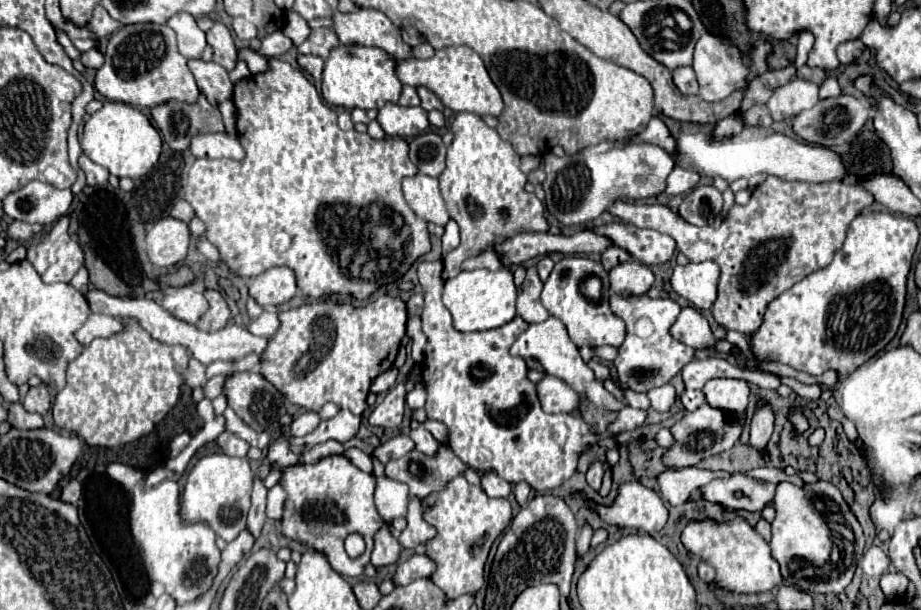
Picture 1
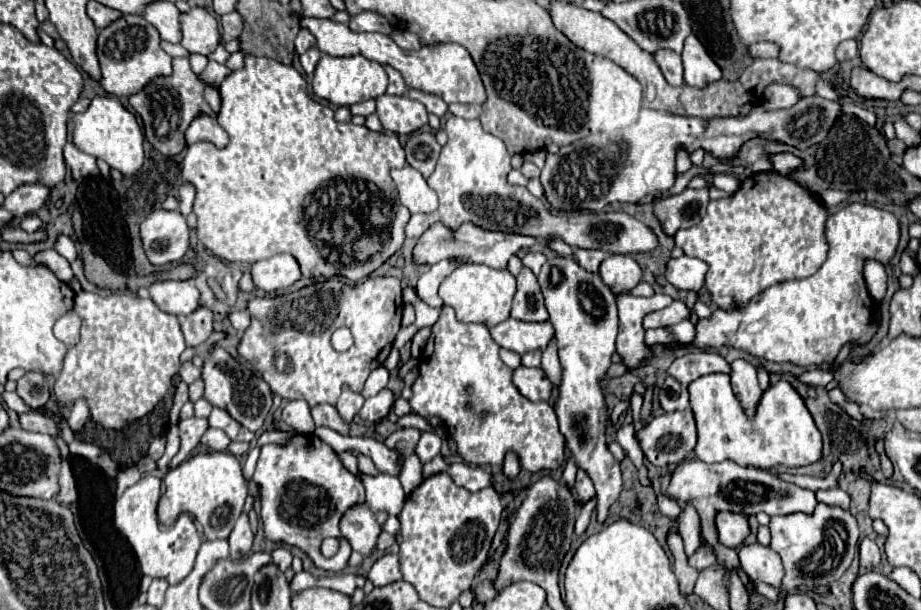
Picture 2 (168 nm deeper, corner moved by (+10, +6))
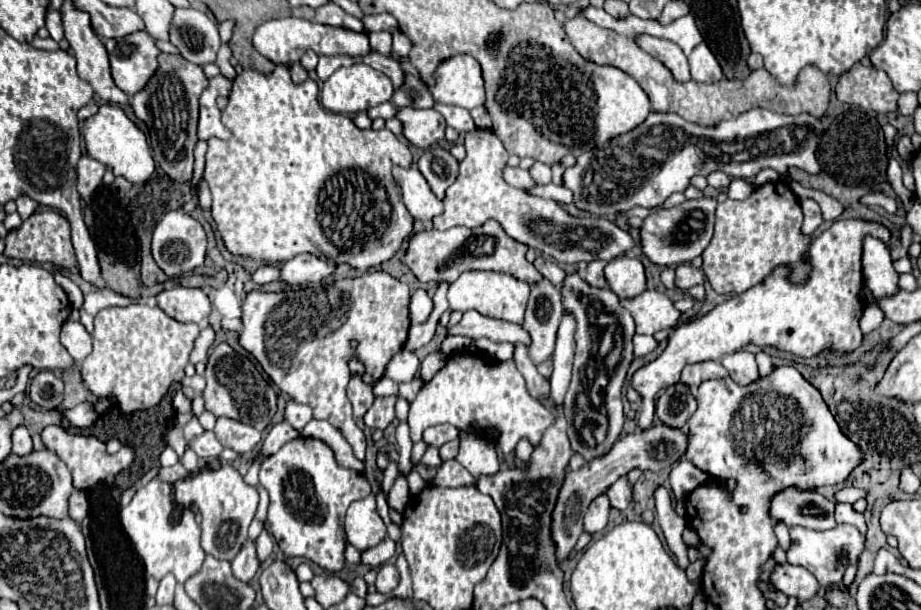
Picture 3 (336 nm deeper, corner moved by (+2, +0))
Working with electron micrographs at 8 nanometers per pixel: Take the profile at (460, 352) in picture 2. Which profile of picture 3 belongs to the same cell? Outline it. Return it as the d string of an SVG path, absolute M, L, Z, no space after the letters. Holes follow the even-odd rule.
M467 350L449 356L447 364L423 384L421 392L411 402L407 422L413 442L419 442L421 432L429 426L453 424L459 430L481 430L483 436L495 442L503 456L509 456L521 438L539 446L543 432L555 422L555 416L549 408L527 394L523 376L515 368L513 360L487 360Z

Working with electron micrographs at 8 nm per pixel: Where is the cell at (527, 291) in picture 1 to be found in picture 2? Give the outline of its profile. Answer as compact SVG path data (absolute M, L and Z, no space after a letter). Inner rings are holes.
M523 268L521 274L517 276L517 294L513 298L511 316L517 320L523 320L523 322L549 320L539 282L529 268Z

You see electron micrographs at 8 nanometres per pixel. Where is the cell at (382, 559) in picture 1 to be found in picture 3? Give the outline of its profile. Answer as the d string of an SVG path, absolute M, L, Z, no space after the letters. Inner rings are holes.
M373 492L367 498L357 500L349 506L345 518L345 534L347 542L353 544L359 552L377 546L387 536L387 528L377 512Z

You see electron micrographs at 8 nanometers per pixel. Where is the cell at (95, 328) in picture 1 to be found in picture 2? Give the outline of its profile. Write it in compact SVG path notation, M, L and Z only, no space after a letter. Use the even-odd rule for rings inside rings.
M71 310L71 312L67 312L65 316L61 316L61 318L55 322L53 332L55 332L55 336L57 336L63 344L75 346L75 344L79 342L79 328L81 328L81 320L79 320L77 312Z

